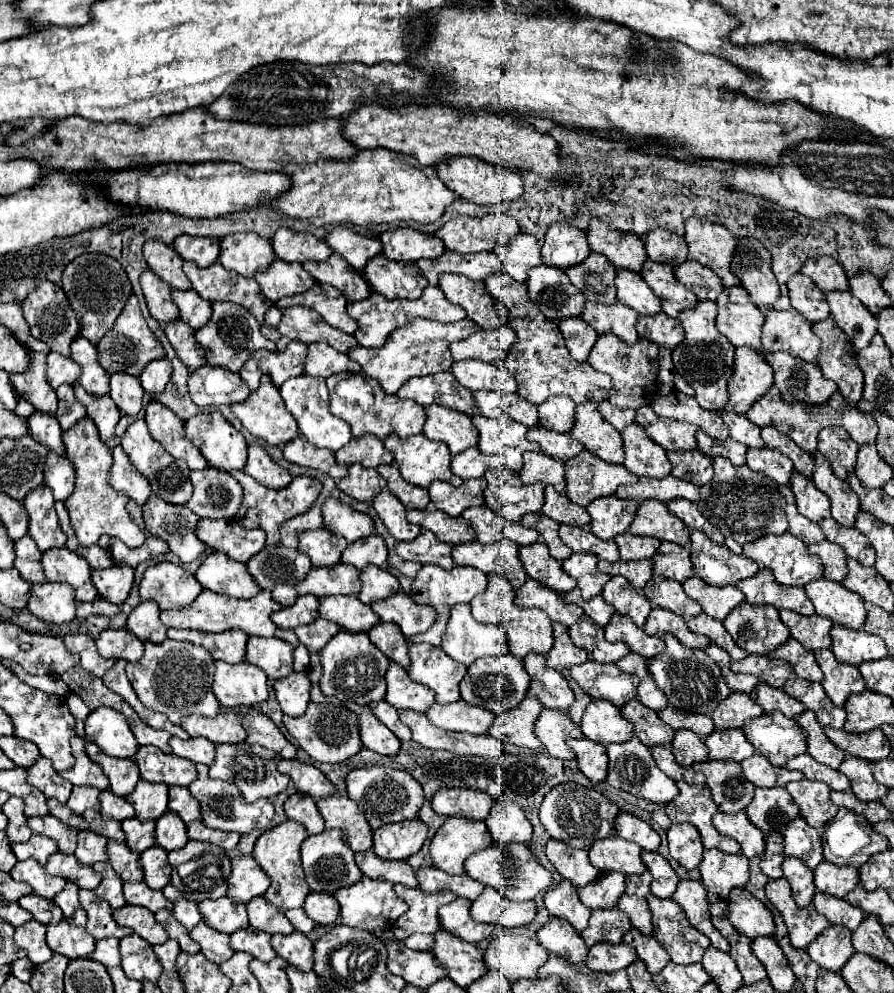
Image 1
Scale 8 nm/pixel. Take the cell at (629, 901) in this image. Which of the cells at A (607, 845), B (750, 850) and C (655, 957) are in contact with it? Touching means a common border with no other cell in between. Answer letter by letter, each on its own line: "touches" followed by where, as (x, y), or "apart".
A: touches (636, 873)
B: apart
C: touches (640, 931)

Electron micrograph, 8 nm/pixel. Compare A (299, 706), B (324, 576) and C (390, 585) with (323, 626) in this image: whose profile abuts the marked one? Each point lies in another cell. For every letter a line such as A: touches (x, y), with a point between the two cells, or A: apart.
A: touches (308, 677)
B: apart
C: apart

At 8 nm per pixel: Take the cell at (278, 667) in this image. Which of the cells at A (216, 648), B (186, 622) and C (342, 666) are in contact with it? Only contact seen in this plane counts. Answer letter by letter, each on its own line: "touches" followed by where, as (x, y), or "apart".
A: touches (245, 647)
B: touches (261, 636)
C: apart

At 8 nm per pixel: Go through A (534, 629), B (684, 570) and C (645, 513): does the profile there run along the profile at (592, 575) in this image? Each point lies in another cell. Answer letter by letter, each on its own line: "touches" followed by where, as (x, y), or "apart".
A: apart
B: apart
C: apart

